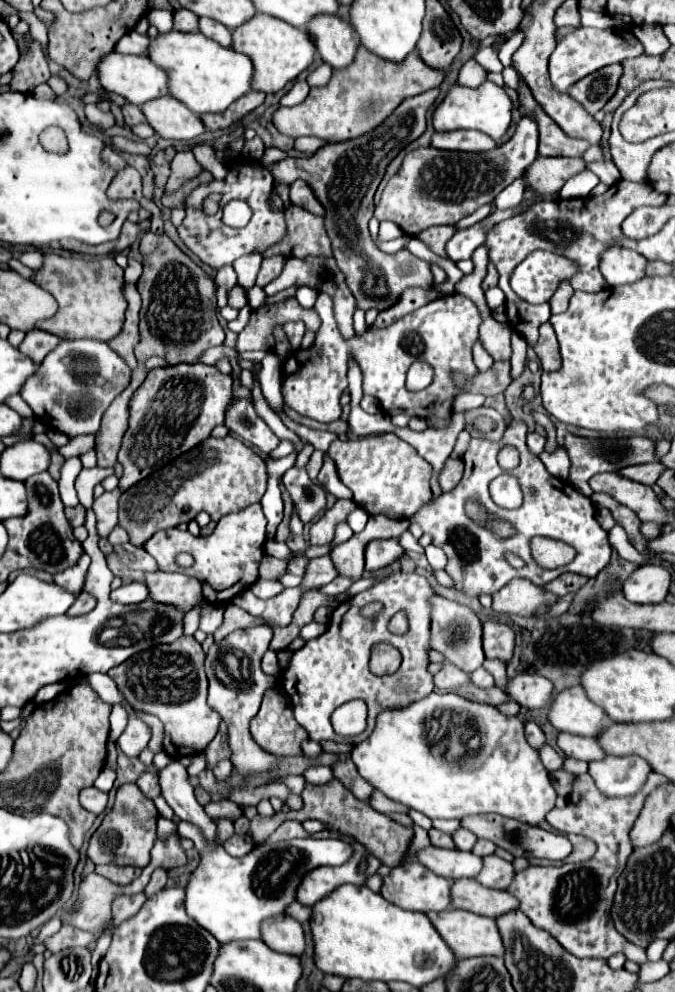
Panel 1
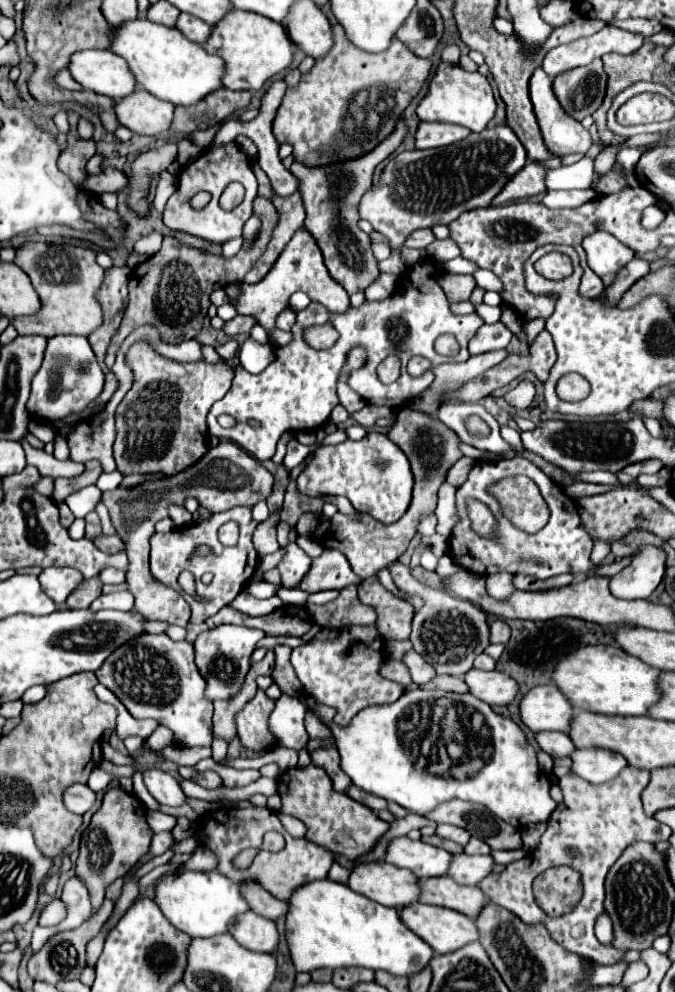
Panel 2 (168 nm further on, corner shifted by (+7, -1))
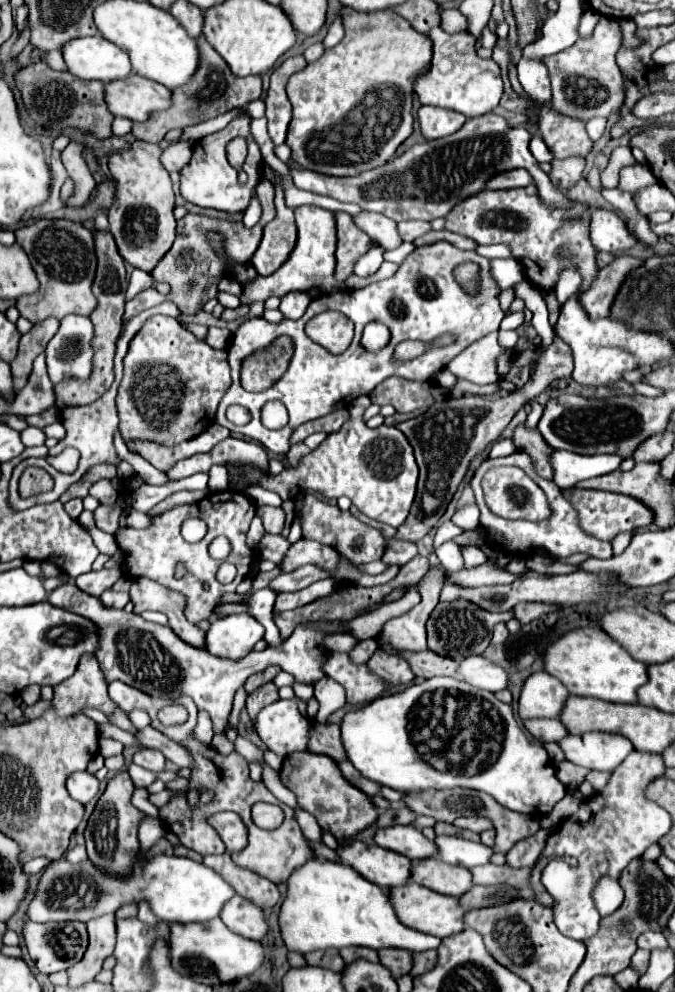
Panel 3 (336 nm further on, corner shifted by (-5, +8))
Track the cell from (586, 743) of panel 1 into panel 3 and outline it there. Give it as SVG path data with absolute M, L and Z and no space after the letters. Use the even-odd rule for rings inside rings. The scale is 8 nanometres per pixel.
M531 718L531 720L523 720L523 726L529 730L529 734L533 738L537 738L539 742L547 744L547 742L559 742L561 738L567 736L565 726L555 718L555 720L545 720L545 718Z

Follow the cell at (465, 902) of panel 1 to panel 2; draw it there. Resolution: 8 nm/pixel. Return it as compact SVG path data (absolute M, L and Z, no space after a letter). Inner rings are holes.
M433 877L421 883L421 903L425 905L439 905L453 911L459 911L471 919L483 911L489 903L489 897L479 887L465 887L445 877Z

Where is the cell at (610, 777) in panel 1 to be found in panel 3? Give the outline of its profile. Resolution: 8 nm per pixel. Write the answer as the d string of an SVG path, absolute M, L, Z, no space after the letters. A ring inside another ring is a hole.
M585 732L581 736L569 734L569 738L563 738L563 742L557 744L561 746L565 760L603 772L615 770L633 752L633 744L625 736L607 732Z

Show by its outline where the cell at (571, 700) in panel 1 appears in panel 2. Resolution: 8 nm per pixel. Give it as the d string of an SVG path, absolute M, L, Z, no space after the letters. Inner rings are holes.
M539 685L533 687L521 701L521 719L523 723L539 731L569 731L569 723L577 709L565 699L557 685Z

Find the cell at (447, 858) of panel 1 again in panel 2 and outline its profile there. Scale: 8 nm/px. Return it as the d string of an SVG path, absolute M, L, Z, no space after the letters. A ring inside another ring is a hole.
M399 837L389 843L385 861L395 867L409 869L421 879L429 879L447 875L453 855L441 847L433 847L423 841L413 841L409 837Z

